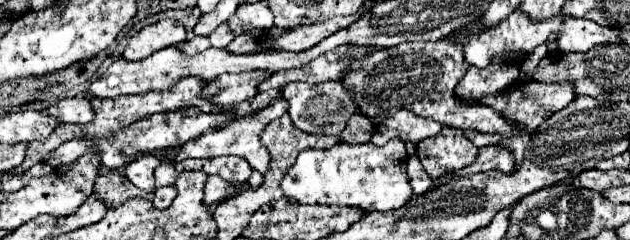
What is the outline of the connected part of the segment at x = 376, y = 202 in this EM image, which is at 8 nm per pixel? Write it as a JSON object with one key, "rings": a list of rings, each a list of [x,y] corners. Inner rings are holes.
{"rings":[[[391,139],[387,145],[335,145],[331,149],[305,149],[295,165],[285,173],[281,189],[285,197],[299,203],[317,205],[355,205],[363,211],[391,211],[403,207],[413,191],[407,183],[407,153],[401,139]]]}

